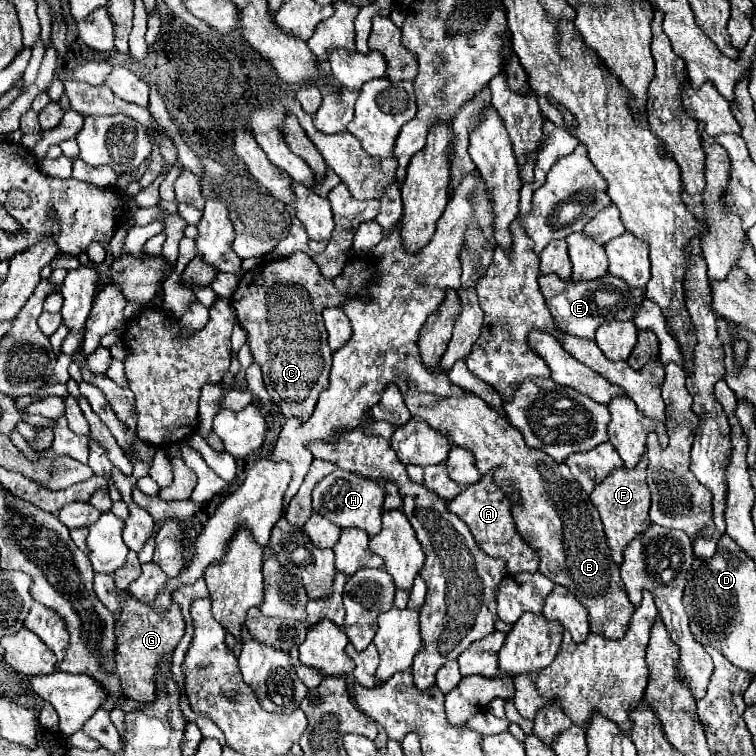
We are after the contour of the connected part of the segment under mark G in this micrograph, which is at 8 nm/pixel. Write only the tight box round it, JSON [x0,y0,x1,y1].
[116,598,186,704]

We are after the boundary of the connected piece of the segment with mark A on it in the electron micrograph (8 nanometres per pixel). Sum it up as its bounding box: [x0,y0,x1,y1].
[448,476,540,576]

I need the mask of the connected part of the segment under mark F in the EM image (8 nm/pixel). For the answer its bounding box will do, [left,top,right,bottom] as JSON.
[590,456,652,566]

